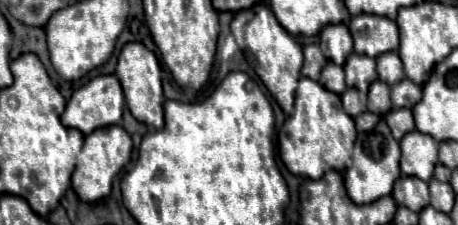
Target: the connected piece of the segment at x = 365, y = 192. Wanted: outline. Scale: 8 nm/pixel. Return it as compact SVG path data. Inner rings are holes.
M380 121L372 131L360 133L354 153L352 153L352 167L344 173L344 187L348 197L354 203L372 203L384 195L392 193L394 181L400 177L400 145L392 139L388 125Z

